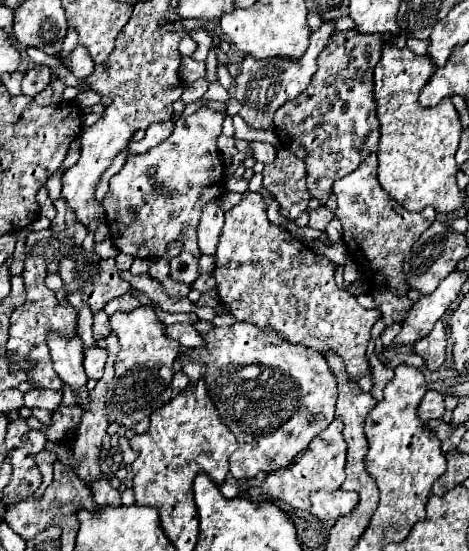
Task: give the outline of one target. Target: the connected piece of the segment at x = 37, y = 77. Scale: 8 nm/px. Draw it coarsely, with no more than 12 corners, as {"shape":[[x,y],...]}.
{"shape":[[36,65],[24,75],[22,93],[38,95],[50,85],[52,71]]}

